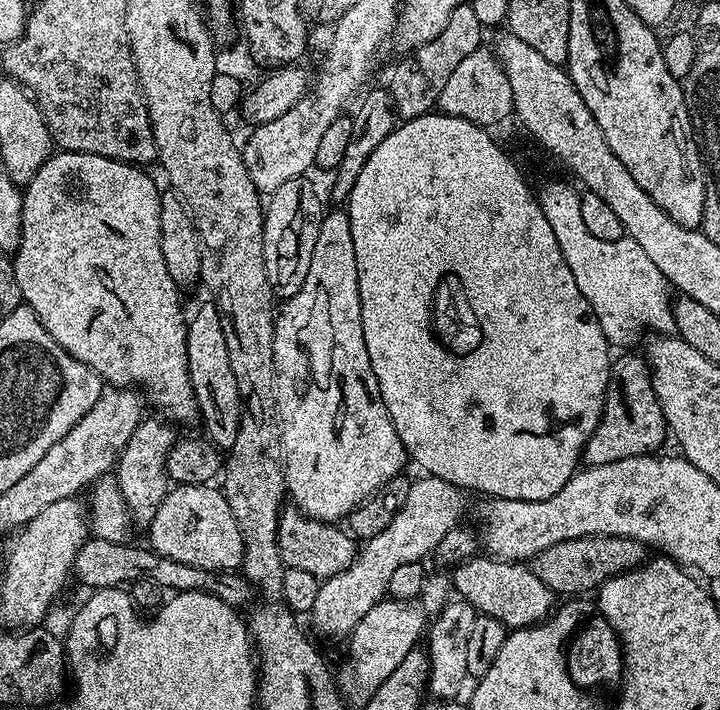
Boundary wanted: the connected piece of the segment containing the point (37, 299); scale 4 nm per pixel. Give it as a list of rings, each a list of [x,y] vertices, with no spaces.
[[[53,151],[48,161],[34,174],[32,181],[23,189],[24,201],[22,202],[22,242],[14,254],[12,265],[14,274],[18,278],[20,299],[34,310],[38,322],[46,326],[50,338],[66,350],[78,362],[90,366],[94,374],[100,376],[105,385],[114,388],[135,388],[146,397],[147,403],[157,408],[157,413],[163,414],[169,421],[193,420],[198,416],[196,395],[190,382],[188,373],[188,355],[186,354],[186,312],[180,309],[181,289],[166,270],[165,259],[159,245],[159,210],[161,189],[156,189],[156,184],[147,176],[143,167],[135,164],[125,164],[123,160],[111,160],[98,154],[89,152]]]

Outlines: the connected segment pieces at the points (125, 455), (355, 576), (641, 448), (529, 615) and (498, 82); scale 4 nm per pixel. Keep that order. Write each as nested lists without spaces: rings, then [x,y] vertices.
[[[145,418],[140,425],[130,434],[130,442],[120,452],[120,458],[116,461],[114,474],[118,478],[118,486],[122,486],[122,498],[126,498],[126,506],[130,510],[130,518],[137,529],[151,529],[154,522],[154,514],[158,514],[158,506],[166,498],[170,490],[170,481],[166,466],[166,458],[172,449],[172,443],[178,438],[173,425],[167,419]]]
[[[427,474],[413,479],[410,486],[410,494],[406,494],[406,502],[398,514],[394,514],[394,520],[382,530],[380,534],[374,534],[357,551],[356,561],[348,568],[343,568],[338,574],[334,574],[330,579],[321,583],[318,590],[318,599],[315,600],[314,606],[310,613],[312,624],[324,636],[341,636],[347,637],[366,618],[367,612],[380,600],[388,596],[388,587],[390,586],[390,577],[394,575],[394,570],[398,566],[404,566],[406,562],[415,560],[423,561],[424,555],[435,553],[438,542],[442,542],[442,537],[446,535],[446,530],[457,527],[461,523],[460,515],[464,512],[465,493],[461,489],[455,488],[450,482],[439,480],[436,476]]]
[[[628,352],[611,361],[608,369],[608,389],[604,409],[594,434],[584,447],[582,457],[585,465],[618,462],[622,458],[646,456],[656,451],[668,438],[667,424],[658,398],[652,389],[652,373],[643,355]]]
[[[477,554],[451,569],[455,595],[470,602],[477,613],[490,618],[498,618],[505,628],[529,628],[541,620],[547,620],[554,611],[558,596],[534,574],[527,563],[515,560],[498,560],[487,554]]]
[[[478,47],[474,50],[474,54],[466,54],[466,58],[458,62],[454,74],[450,74],[446,86],[442,86],[438,108],[439,111],[458,118],[466,118],[486,129],[491,129],[492,124],[500,124],[507,116],[513,115],[510,82],[491,47]]]

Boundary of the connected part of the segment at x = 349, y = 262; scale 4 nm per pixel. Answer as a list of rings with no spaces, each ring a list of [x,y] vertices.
[[[325,211],[324,221],[320,224],[318,230],[318,242],[314,242],[314,258],[310,258],[310,270],[306,274],[306,282],[302,282],[302,290],[298,294],[294,294],[288,300],[283,301],[282,307],[279,309],[278,315],[275,317],[274,323],[274,366],[276,367],[276,414],[280,417],[280,441],[284,444],[284,482],[286,485],[287,495],[290,497],[291,503],[299,508],[306,516],[312,517],[313,520],[323,520],[325,522],[340,522],[347,517],[349,512],[352,512],[363,501],[368,499],[373,492],[377,492],[385,482],[390,478],[401,475],[405,471],[404,460],[406,464],[406,453],[402,442],[398,438],[398,430],[394,430],[394,422],[390,418],[390,414],[386,410],[386,402],[382,402],[382,394],[378,390],[378,378],[374,378],[374,370],[370,366],[370,354],[366,350],[366,338],[362,334],[362,306],[360,305],[360,295],[358,294],[358,266],[354,258],[354,234],[350,234],[350,218],[347,211],[332,212]]]

